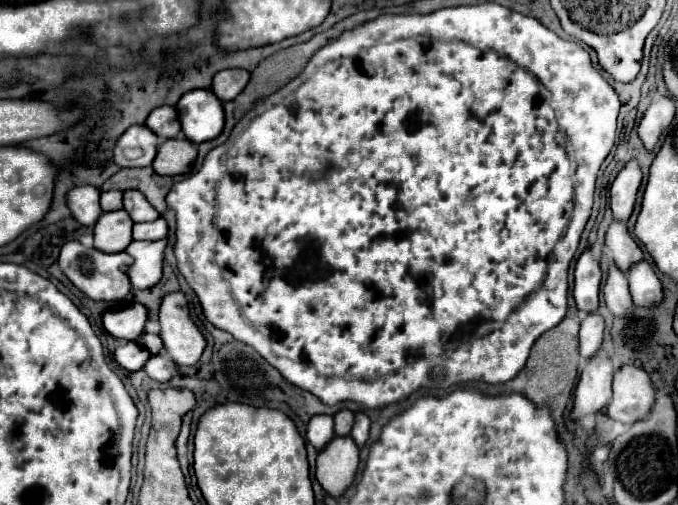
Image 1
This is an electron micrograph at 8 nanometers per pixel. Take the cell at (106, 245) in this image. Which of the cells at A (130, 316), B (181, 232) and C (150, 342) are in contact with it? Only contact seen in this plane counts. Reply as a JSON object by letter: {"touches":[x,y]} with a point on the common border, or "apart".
{"A":"apart","B":"apart","C":"apart"}

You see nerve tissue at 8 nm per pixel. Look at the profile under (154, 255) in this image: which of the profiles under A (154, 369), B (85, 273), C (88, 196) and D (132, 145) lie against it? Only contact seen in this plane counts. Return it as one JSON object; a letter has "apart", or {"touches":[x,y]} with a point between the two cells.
{"A":"apart","B":{"touches":[126,267]},"C":"apart","D":"apart"}

